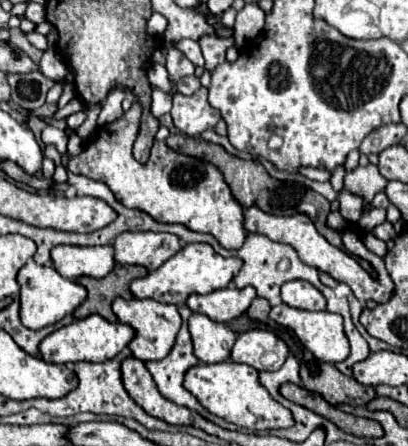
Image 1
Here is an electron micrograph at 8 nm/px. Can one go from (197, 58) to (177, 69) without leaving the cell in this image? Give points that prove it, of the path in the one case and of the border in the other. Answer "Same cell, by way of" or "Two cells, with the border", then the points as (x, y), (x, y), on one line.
Two cells, with the border (174, 46), (181, 53), (184, 53), (185, 57), (188, 57), (189, 61), (196, 66)

